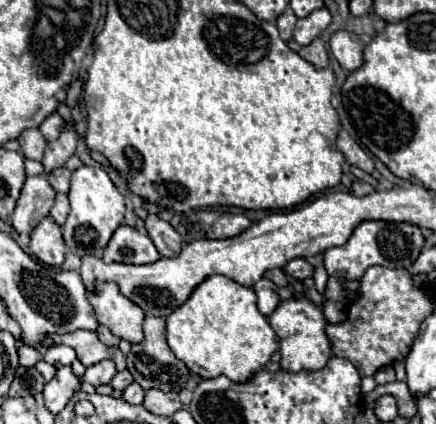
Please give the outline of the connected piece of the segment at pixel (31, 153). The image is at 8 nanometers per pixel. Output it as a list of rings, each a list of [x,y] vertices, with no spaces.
[[[24,129],[22,135],[18,137],[18,143],[20,143],[22,153],[24,153],[26,159],[40,161],[40,157],[44,155],[46,139],[42,137],[42,133],[38,129]]]

